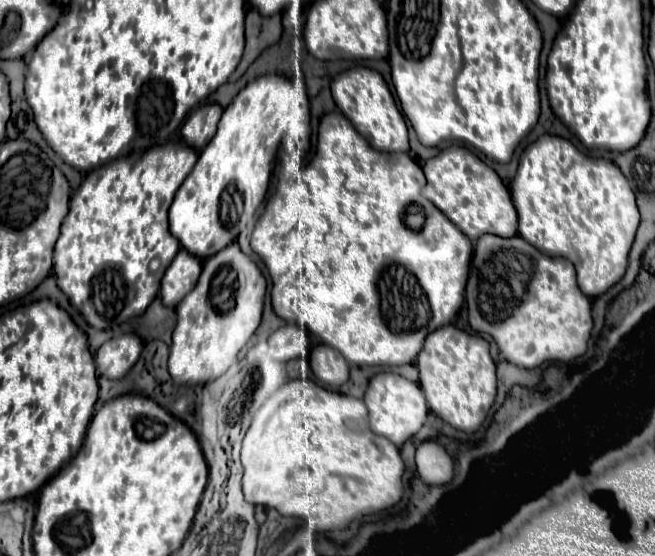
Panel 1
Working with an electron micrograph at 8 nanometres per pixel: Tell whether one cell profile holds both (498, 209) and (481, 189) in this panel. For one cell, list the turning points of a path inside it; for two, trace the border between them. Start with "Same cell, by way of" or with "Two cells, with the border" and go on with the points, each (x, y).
Same cell, by way of (491, 206)

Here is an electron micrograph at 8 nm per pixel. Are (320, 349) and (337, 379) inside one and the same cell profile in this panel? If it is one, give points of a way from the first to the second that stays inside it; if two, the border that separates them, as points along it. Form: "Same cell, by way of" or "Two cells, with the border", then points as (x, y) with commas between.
Same cell, by way of (329, 353), (337, 377)

